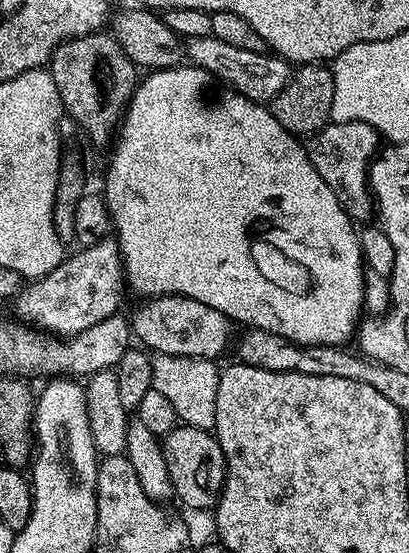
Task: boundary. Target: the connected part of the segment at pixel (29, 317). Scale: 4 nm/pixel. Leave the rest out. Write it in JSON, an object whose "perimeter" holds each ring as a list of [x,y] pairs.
{"perimeter":[[[107,238],[83,247],[82,252],[75,256],[67,255],[47,276],[37,277],[27,283],[16,297],[18,303],[19,321],[33,326],[41,331],[51,333],[59,338],[69,338],[78,332],[96,326],[96,322],[104,322],[108,317],[115,315],[122,304],[122,288],[124,289],[124,269],[122,256],[118,252],[117,239]]]}

